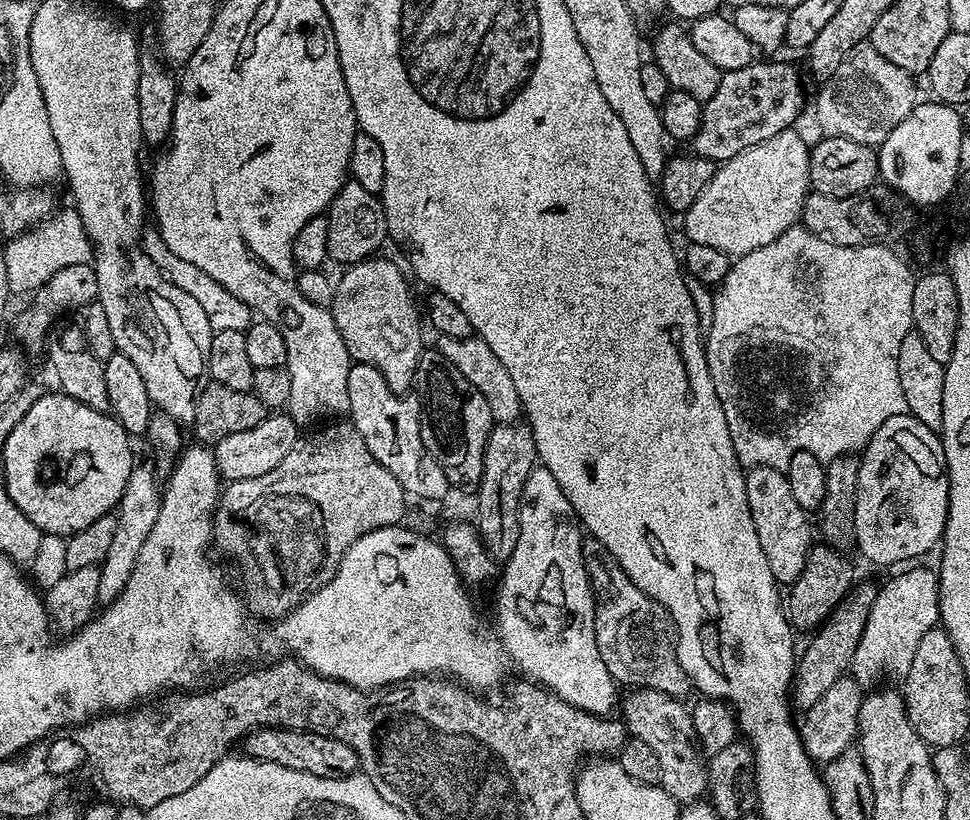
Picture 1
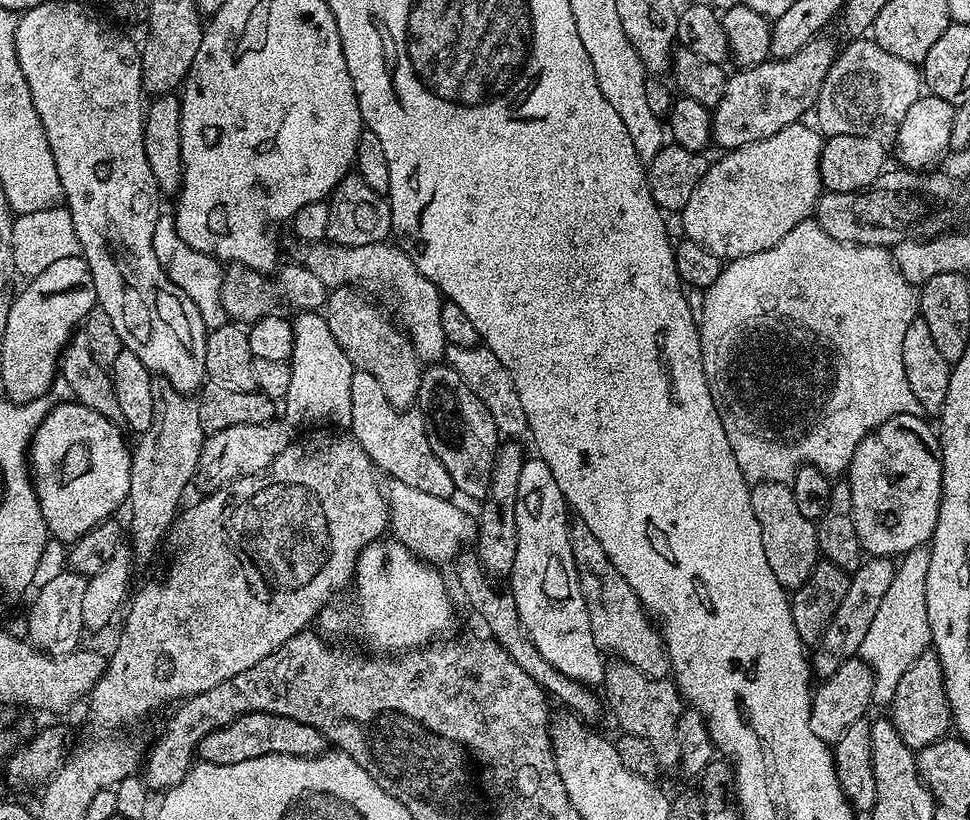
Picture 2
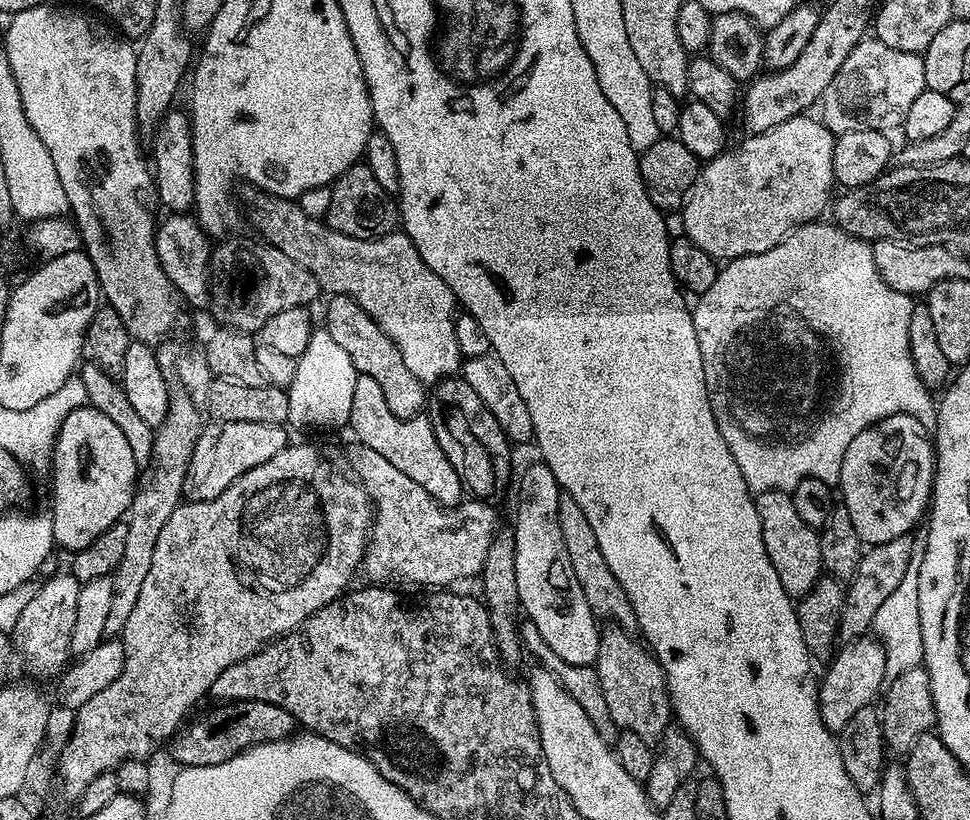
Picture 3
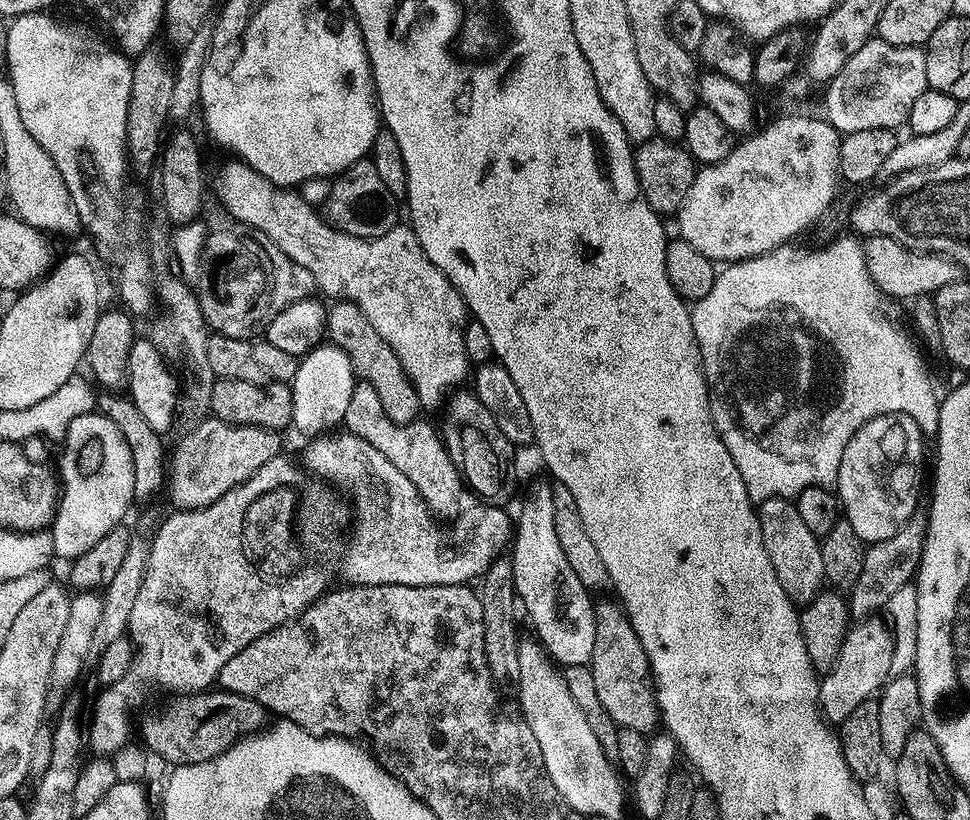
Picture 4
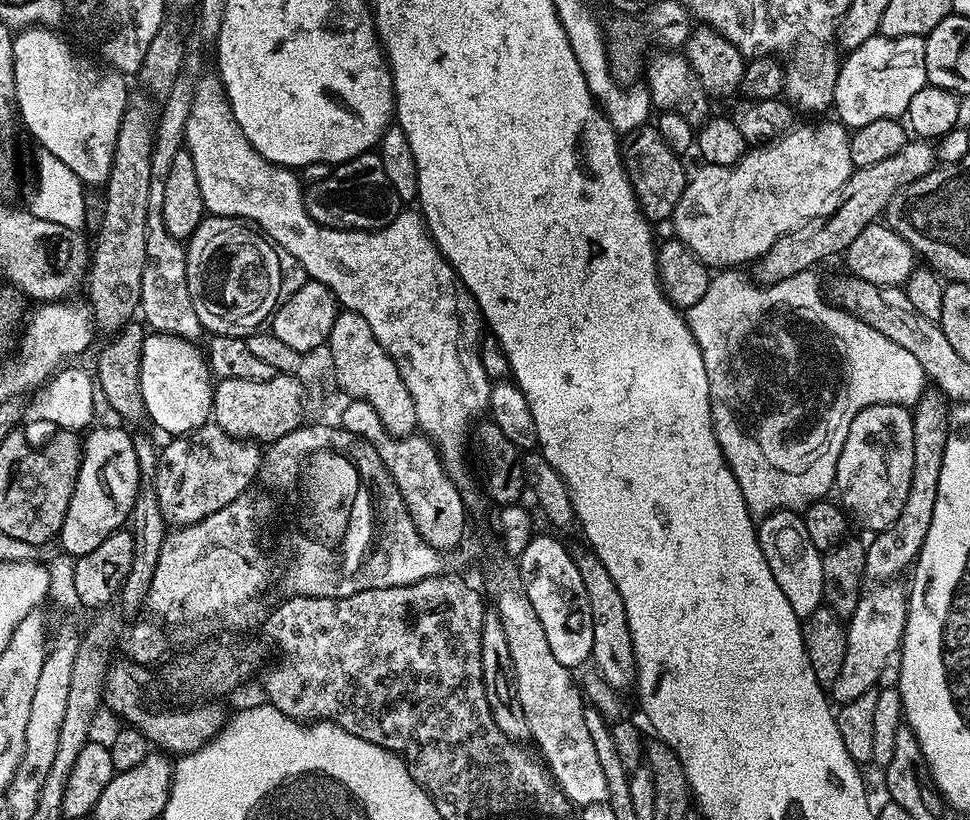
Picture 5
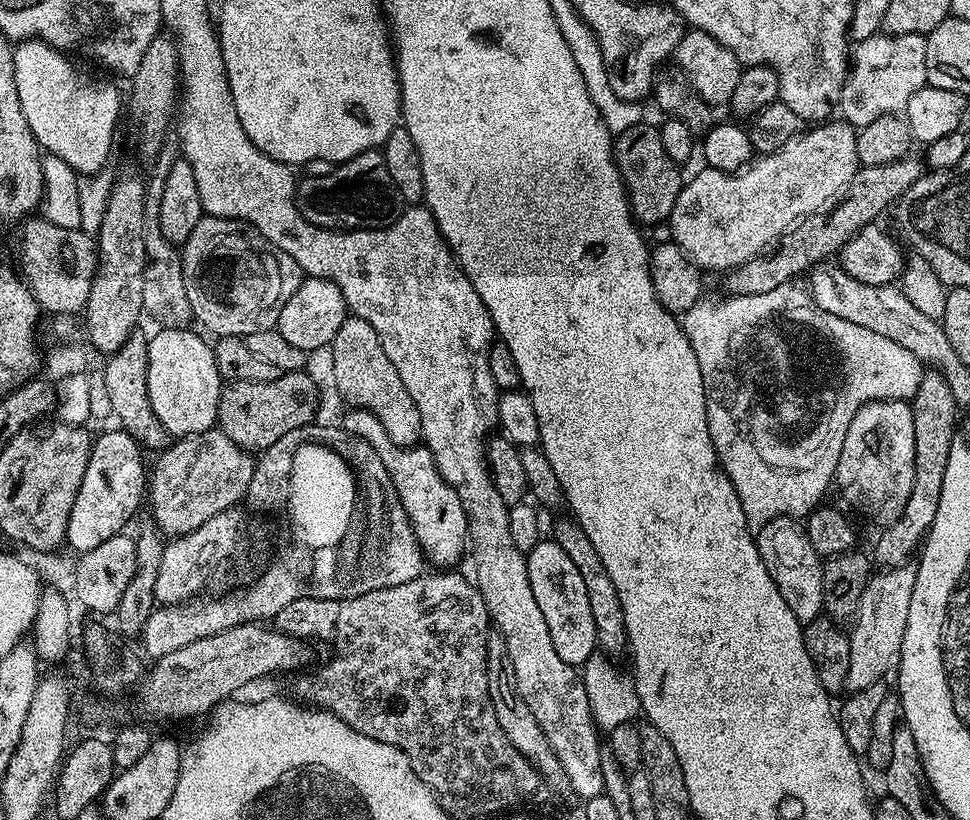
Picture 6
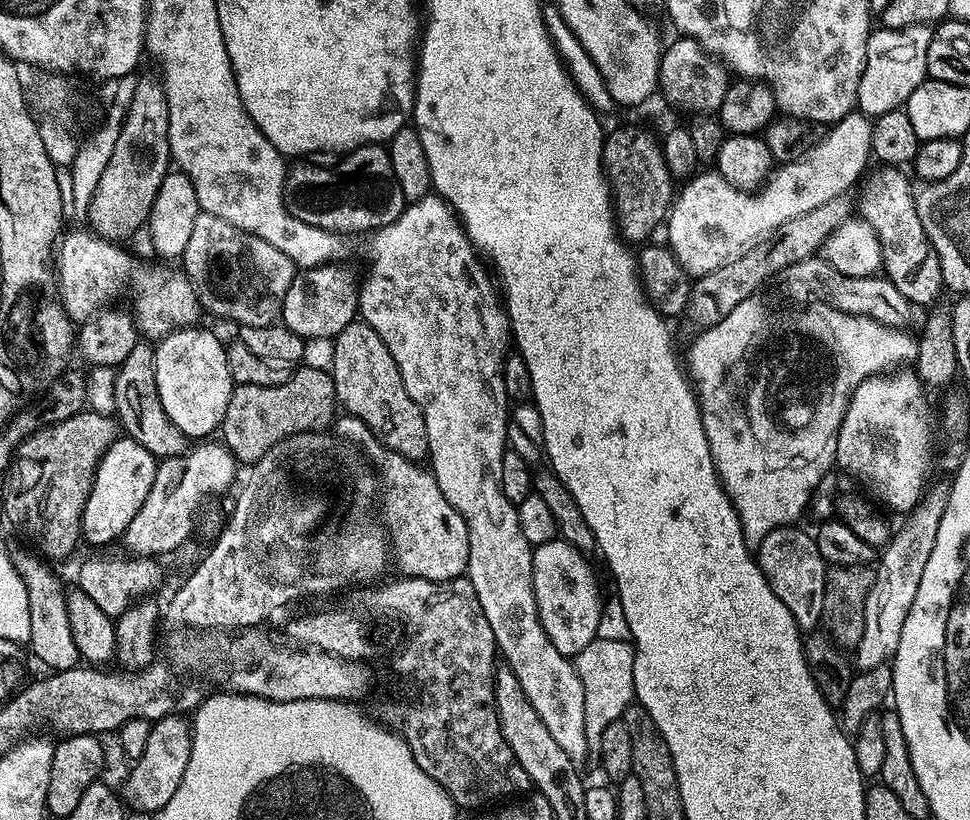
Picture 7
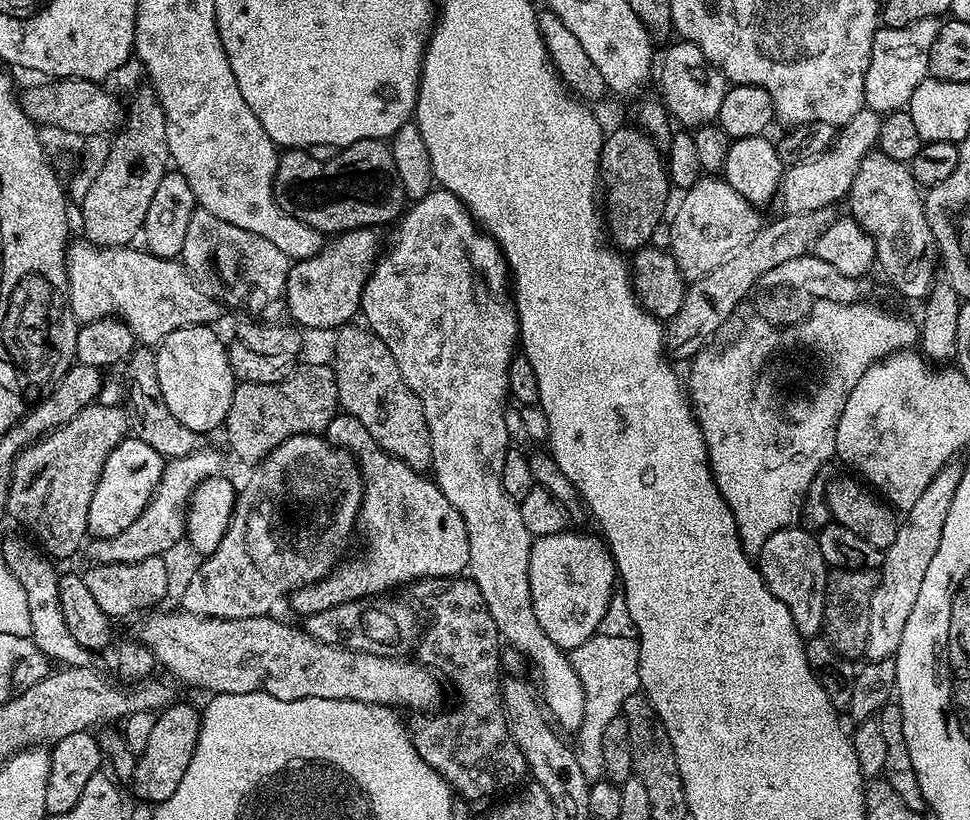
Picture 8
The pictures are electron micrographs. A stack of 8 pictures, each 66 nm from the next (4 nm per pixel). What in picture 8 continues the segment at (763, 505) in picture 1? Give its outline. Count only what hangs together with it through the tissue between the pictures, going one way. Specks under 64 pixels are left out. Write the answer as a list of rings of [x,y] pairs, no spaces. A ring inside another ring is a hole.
[[[788,527],[771,534],[758,555],[758,567],[774,598],[790,610],[790,618],[794,618],[794,626],[801,636],[811,638],[824,627],[824,591],[830,569],[822,558],[816,536],[800,527]]]

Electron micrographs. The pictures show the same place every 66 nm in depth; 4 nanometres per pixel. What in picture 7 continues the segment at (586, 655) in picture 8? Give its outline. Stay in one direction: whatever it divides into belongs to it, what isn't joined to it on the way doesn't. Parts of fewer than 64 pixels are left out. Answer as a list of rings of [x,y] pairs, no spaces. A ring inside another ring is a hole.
[[[595,639],[574,657],[576,673],[584,691],[584,721],[589,745],[599,745],[602,730],[610,722],[621,719],[624,712],[636,700],[634,690],[635,647],[629,641],[602,641]]]

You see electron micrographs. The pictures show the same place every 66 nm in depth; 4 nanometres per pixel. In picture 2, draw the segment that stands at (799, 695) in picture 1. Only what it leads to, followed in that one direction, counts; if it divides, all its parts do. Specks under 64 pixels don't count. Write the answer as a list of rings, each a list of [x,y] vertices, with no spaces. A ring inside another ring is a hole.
[[[873,556],[865,559],[860,569],[851,573],[846,595],[842,598],[838,610],[834,610],[834,618],[830,618],[830,626],[826,626],[826,634],[814,645],[810,652],[810,668],[817,677],[823,678],[834,674],[842,662],[853,659],[859,653],[863,638],[869,633],[870,622],[881,605],[890,582],[894,579],[897,565],[889,557]]]

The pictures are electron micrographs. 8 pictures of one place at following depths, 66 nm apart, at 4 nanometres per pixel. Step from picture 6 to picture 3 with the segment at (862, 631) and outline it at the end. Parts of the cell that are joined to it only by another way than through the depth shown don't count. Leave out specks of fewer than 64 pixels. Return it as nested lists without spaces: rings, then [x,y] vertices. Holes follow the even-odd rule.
[[[876,638],[849,640],[831,657],[827,665],[828,673],[819,681],[820,717],[834,734],[840,733],[842,726],[858,714],[858,710],[869,707],[872,699],[881,695],[886,684],[886,654],[880,640]]]

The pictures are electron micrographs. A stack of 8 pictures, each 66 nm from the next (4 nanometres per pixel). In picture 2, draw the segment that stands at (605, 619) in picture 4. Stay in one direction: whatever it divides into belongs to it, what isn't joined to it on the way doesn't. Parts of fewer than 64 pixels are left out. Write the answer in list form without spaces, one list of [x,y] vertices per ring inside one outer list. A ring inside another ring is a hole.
[[[616,660],[605,667],[602,696],[610,716],[612,712],[613,718],[620,723],[621,733],[646,738],[646,742],[654,746],[661,769],[676,768],[681,763],[678,722],[686,704],[671,679],[647,676],[638,670],[638,666],[630,666],[625,660]]]

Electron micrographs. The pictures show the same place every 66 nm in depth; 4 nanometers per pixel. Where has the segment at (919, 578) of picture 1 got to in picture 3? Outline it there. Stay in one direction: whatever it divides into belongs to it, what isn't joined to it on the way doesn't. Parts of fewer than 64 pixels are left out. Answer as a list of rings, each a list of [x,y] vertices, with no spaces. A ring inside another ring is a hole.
[[[915,537],[912,542],[910,564],[906,568],[905,577],[901,585],[897,587],[882,602],[881,609],[875,615],[873,631],[884,647],[886,654],[886,676],[887,681],[893,680],[906,670],[919,667],[923,661],[924,647],[922,646],[921,618],[918,609],[918,576],[921,573],[922,560],[925,558],[926,538]]]

